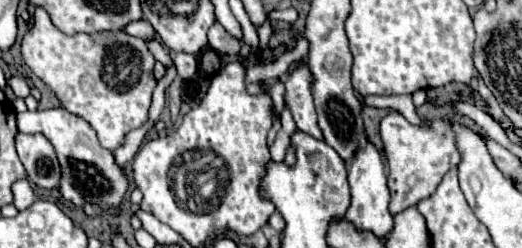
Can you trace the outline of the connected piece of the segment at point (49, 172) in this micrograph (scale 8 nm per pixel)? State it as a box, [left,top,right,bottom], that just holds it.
[16,134,60,188]

